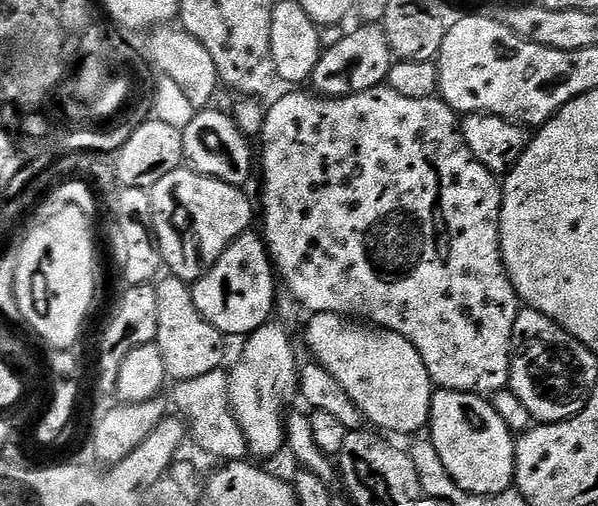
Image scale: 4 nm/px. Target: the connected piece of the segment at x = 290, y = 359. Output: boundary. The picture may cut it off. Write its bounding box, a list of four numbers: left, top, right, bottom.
[229,324,299,454]

